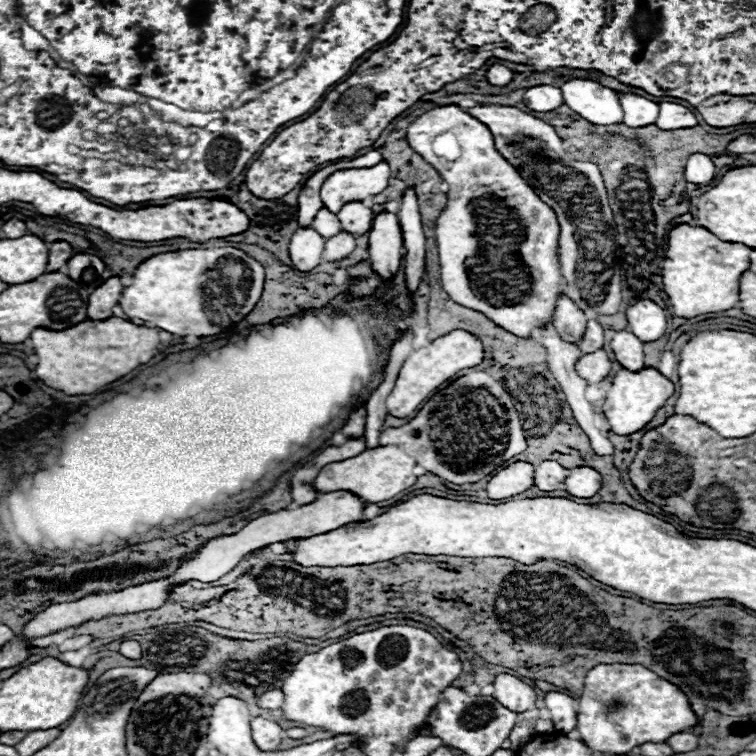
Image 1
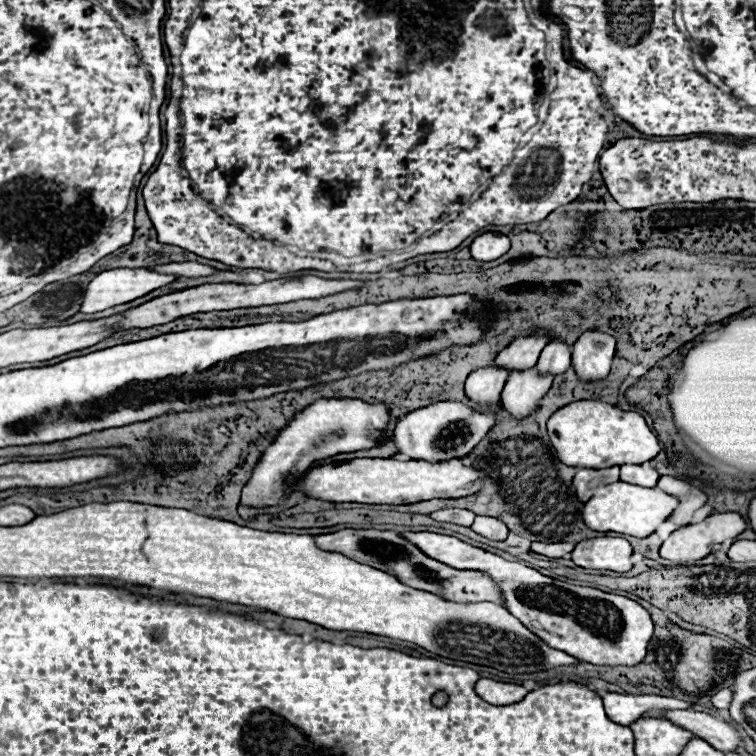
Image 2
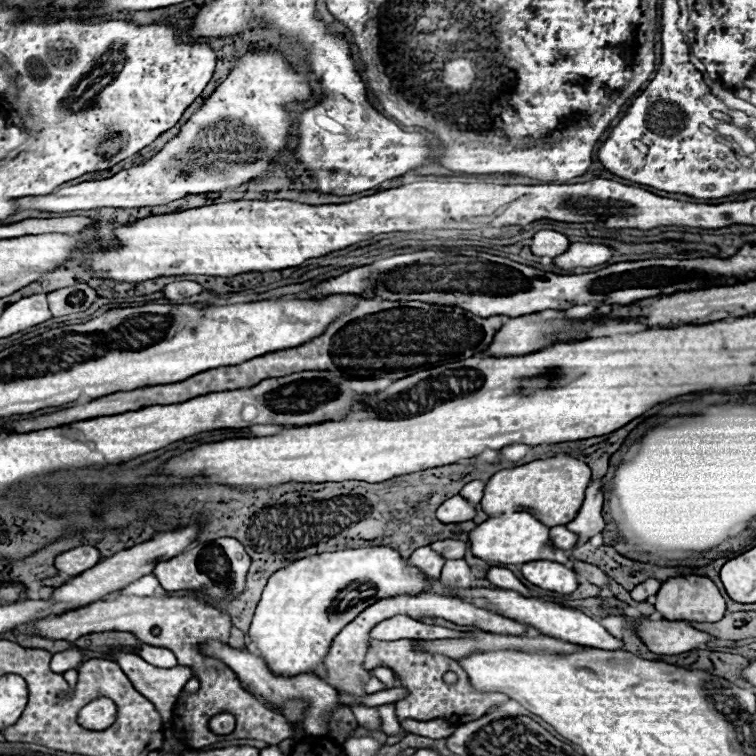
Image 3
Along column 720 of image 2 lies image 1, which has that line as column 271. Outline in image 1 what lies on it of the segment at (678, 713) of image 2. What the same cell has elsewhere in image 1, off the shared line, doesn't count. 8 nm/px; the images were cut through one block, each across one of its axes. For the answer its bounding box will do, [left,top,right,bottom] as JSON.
[252,716,284,752]

